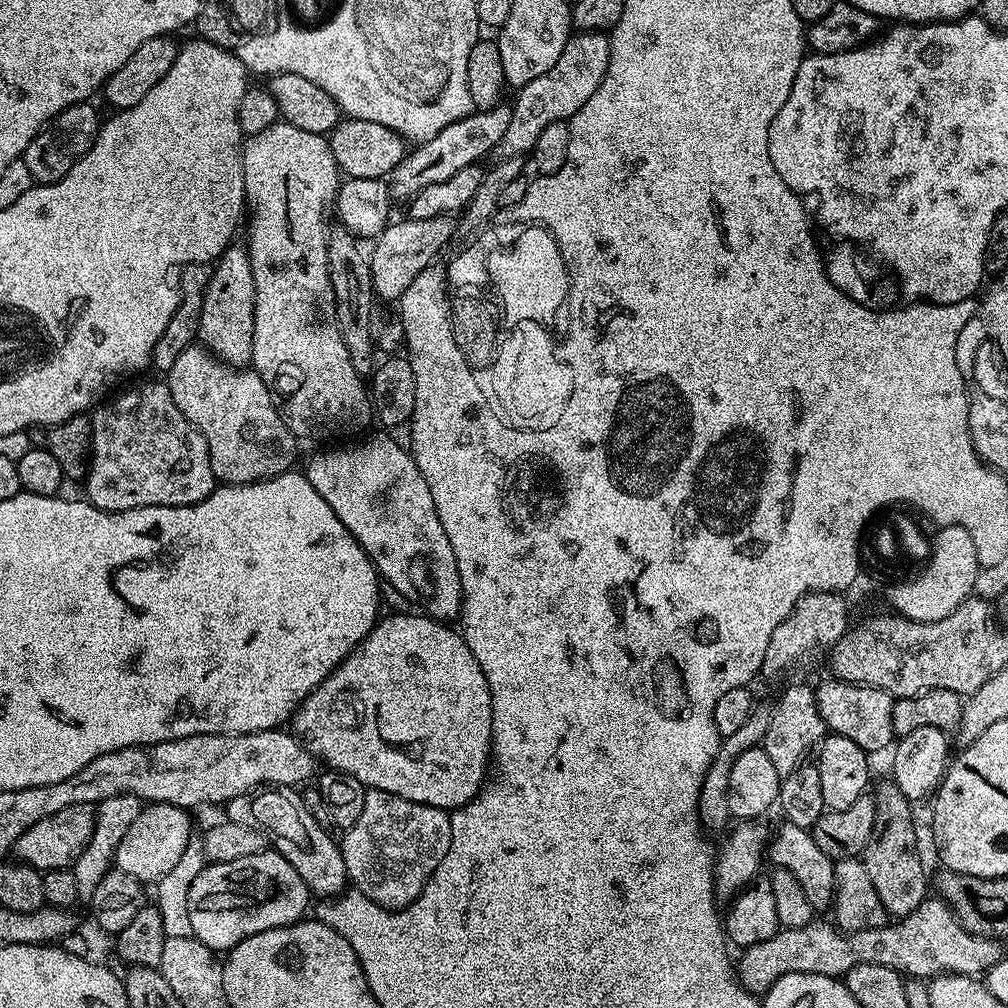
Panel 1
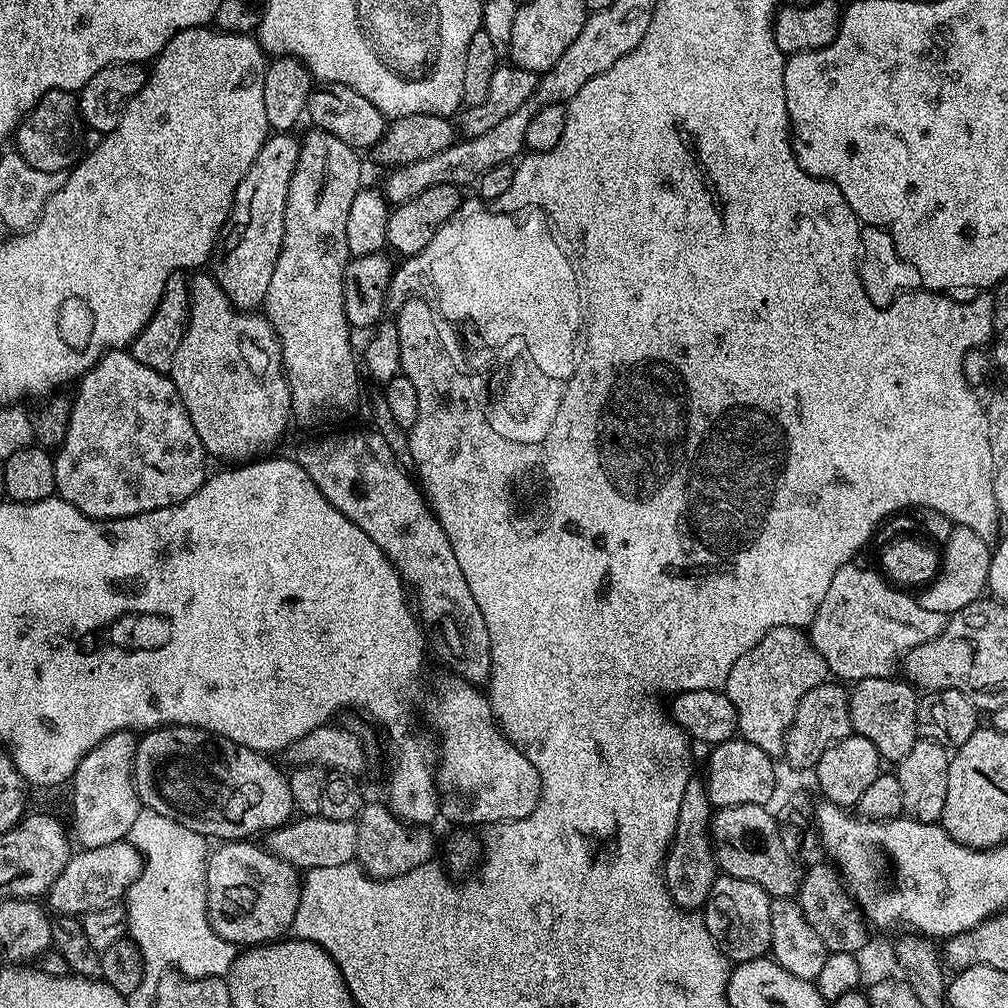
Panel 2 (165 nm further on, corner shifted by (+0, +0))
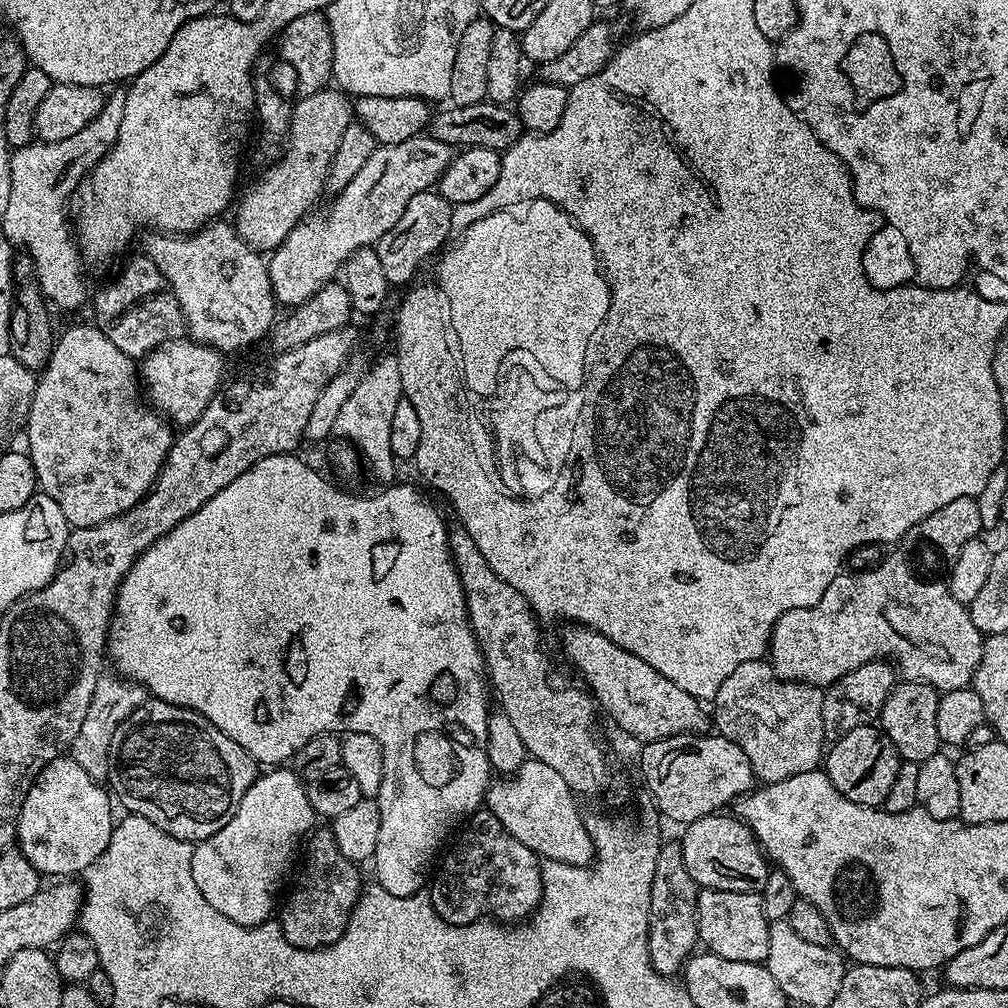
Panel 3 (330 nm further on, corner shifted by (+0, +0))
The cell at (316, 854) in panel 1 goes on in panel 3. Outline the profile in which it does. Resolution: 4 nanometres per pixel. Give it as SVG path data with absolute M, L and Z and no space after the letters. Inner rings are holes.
M148 698L116 727L108 751L106 784L118 804L120 799L125 813L146 818L179 840L199 842L218 834L218 830L230 822L257 775L258 765L252 756L246 754L246 750L242 750L234 738L226 738L226 734L222 734L214 722L189 708Z

